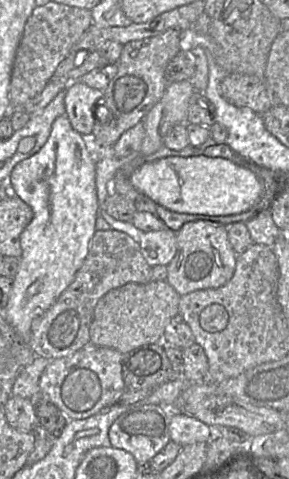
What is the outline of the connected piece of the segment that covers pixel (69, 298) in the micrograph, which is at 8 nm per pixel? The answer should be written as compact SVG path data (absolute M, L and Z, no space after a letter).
M114 229L96 230L88 254L72 283L41 316L32 322L29 346L36 356L50 360L69 356L90 344L90 325L101 297L127 283L152 281L152 268L144 259L140 244Z

